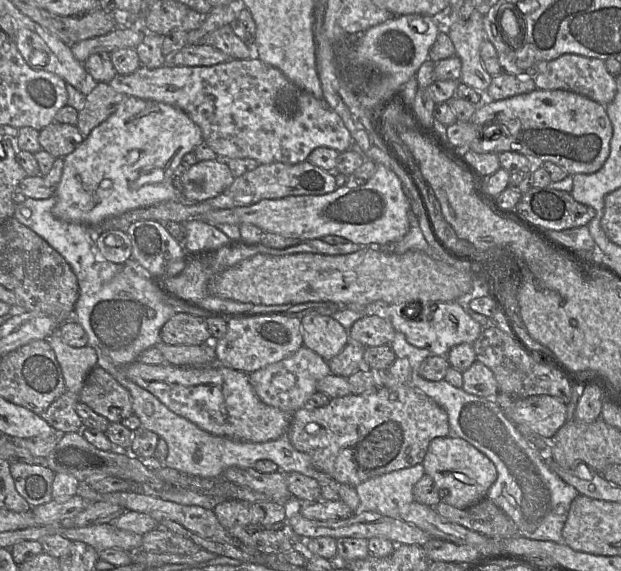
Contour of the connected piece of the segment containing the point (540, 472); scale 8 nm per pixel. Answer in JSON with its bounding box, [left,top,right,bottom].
[390,331,579,543]

